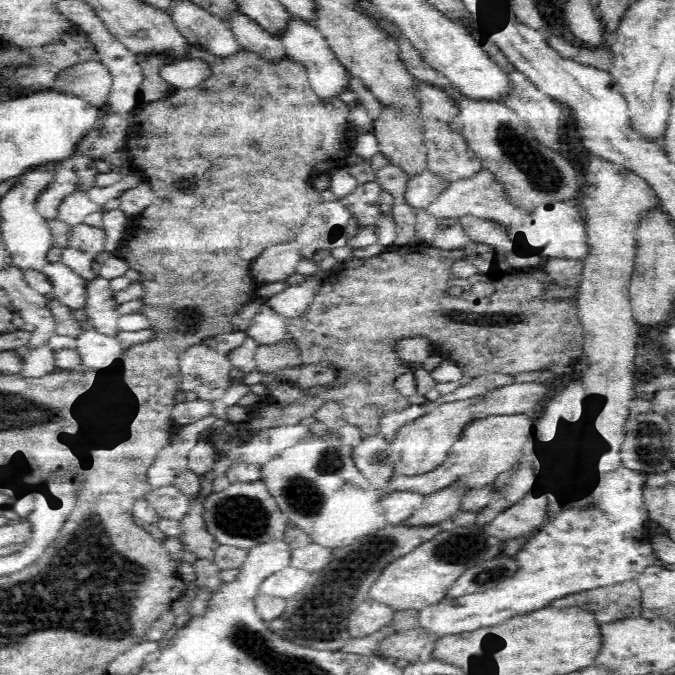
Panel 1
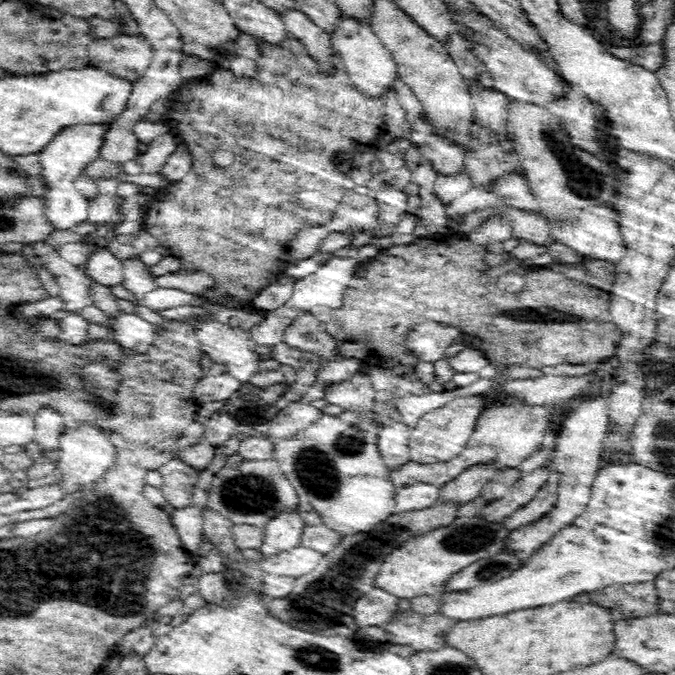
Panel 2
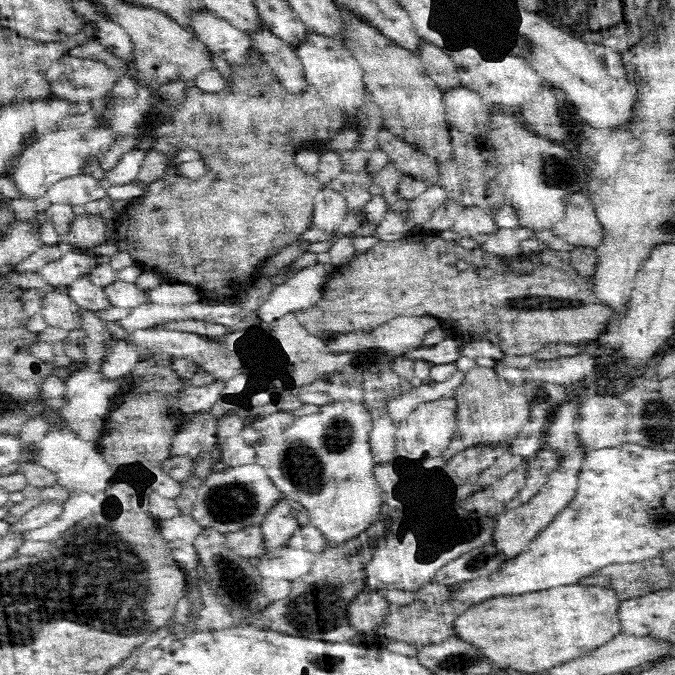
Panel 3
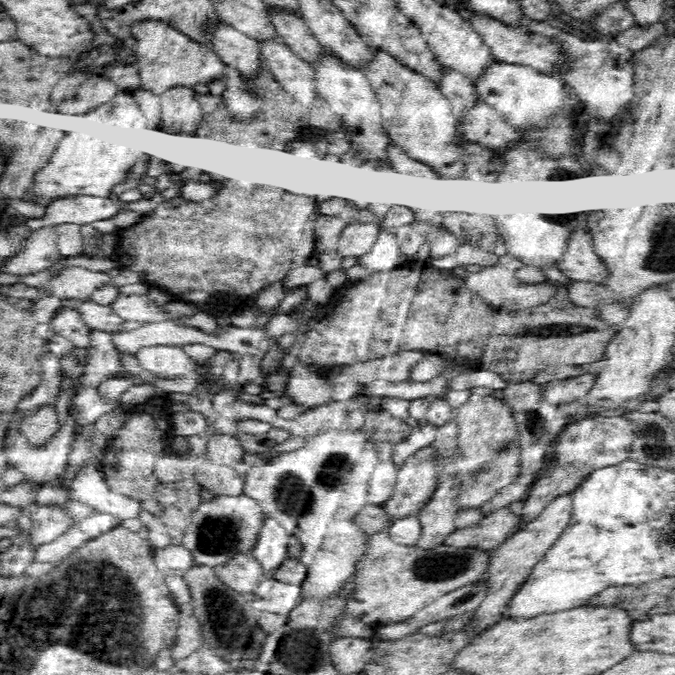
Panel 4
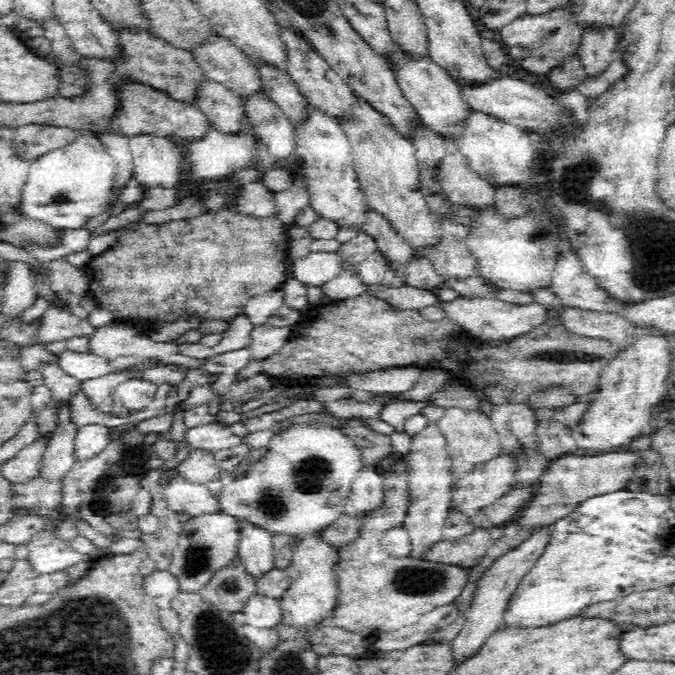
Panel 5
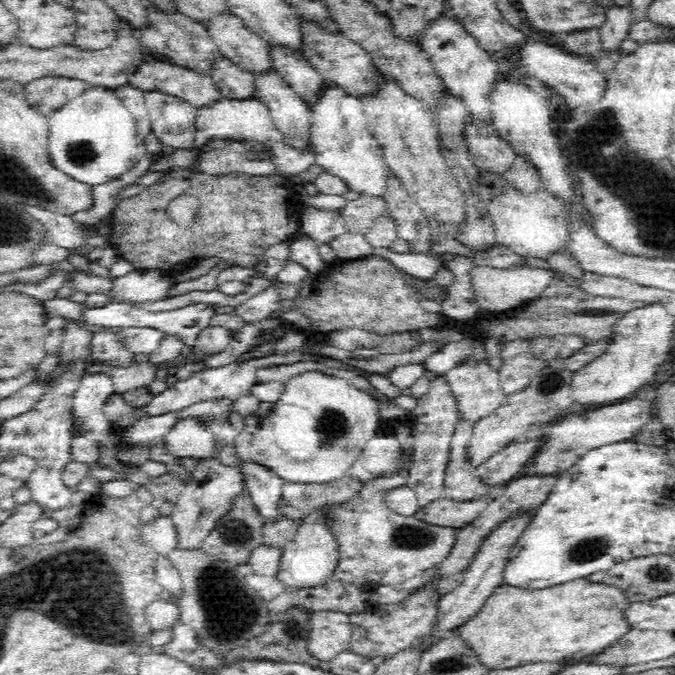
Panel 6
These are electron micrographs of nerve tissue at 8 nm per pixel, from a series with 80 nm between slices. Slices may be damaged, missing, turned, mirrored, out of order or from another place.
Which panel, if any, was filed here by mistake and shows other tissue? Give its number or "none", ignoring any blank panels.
none

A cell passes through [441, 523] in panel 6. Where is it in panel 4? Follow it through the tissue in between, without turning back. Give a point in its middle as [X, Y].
[490, 532]

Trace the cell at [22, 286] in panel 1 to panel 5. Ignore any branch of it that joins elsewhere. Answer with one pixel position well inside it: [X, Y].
[64, 388]

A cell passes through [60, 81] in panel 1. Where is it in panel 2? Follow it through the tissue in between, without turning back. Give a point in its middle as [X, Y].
[128, 58]

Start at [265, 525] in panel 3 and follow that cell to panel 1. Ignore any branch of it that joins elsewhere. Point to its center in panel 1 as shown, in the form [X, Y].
[230, 658]

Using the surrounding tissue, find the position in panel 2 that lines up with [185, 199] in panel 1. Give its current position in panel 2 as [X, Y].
[218, 175]

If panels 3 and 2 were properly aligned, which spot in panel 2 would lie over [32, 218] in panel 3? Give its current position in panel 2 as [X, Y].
[63, 197]

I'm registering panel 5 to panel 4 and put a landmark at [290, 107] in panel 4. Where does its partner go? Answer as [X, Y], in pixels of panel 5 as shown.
[261, 152]

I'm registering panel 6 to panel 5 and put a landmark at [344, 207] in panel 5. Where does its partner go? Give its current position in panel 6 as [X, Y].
[356, 162]

